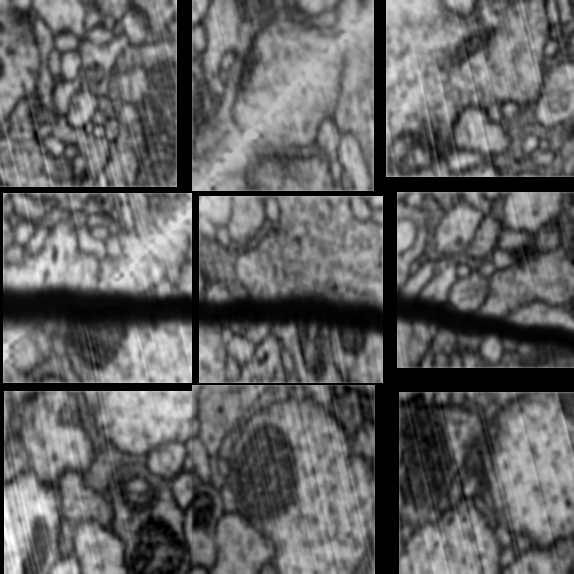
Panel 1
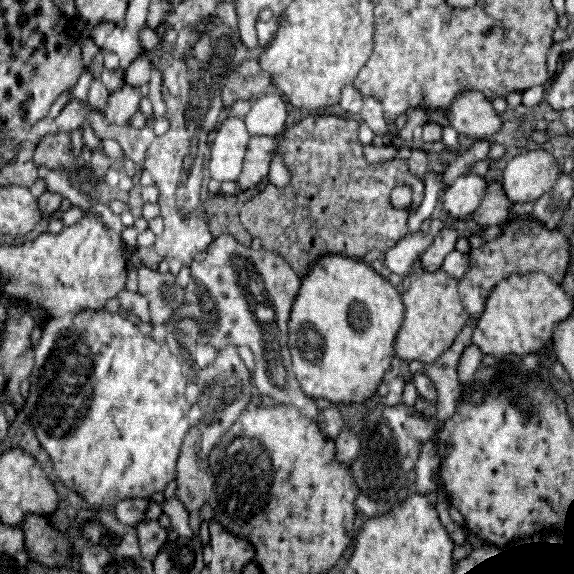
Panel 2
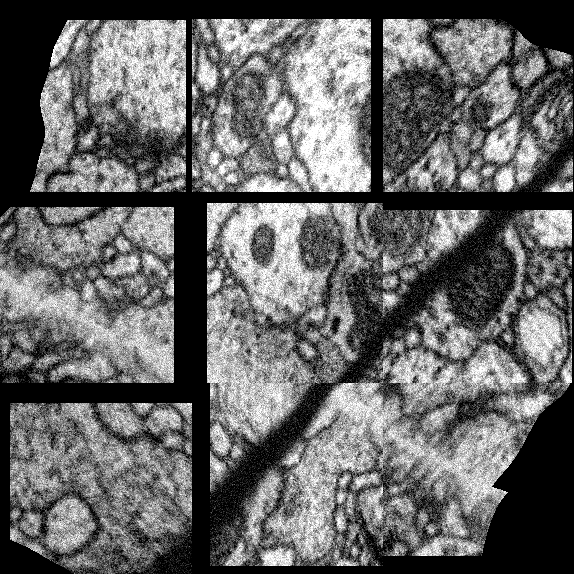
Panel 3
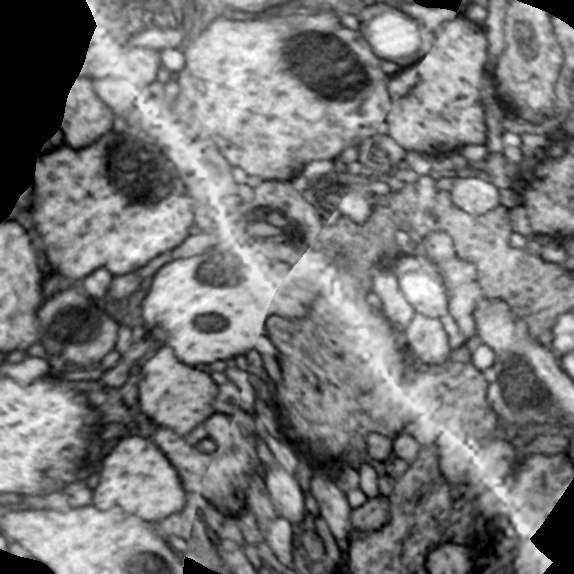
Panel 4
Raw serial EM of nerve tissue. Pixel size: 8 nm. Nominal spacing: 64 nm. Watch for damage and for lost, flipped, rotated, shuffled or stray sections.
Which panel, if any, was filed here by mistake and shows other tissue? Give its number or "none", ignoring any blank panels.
none

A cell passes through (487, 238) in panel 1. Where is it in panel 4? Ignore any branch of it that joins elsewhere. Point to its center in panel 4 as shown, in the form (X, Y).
(260, 506)

